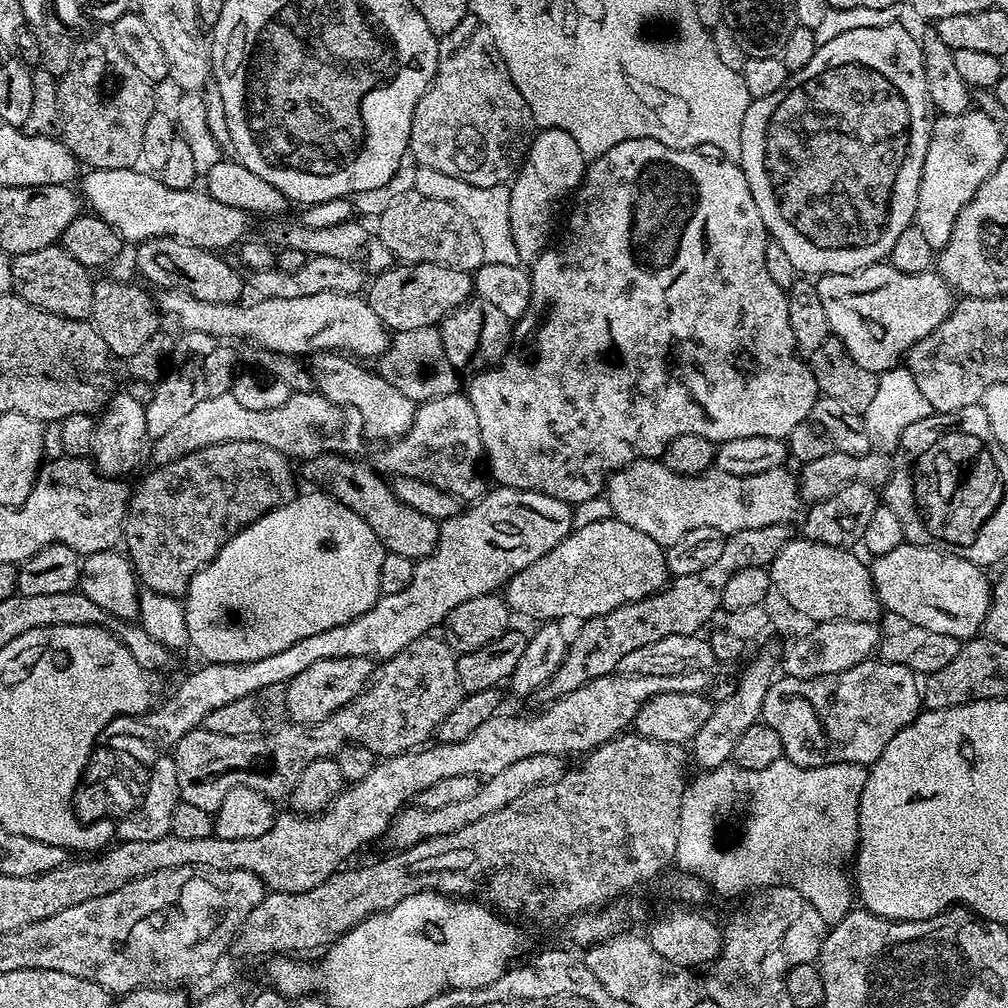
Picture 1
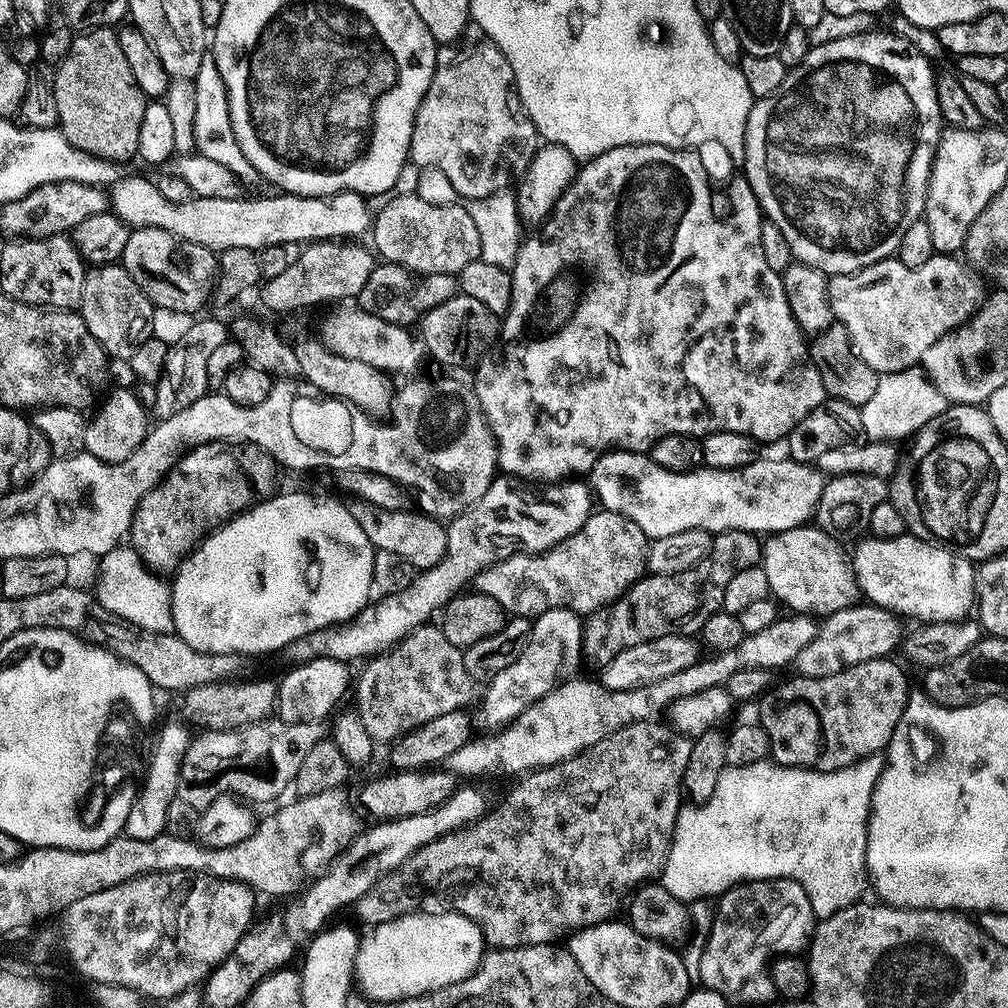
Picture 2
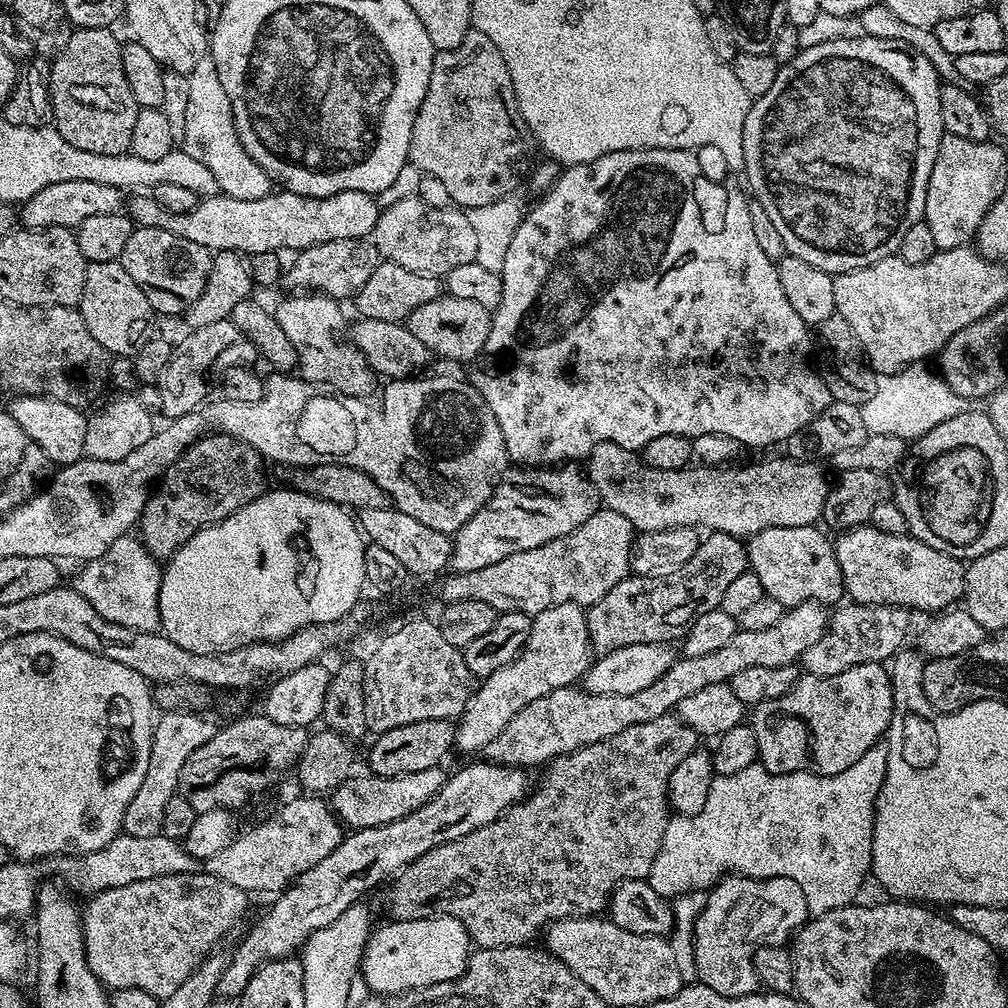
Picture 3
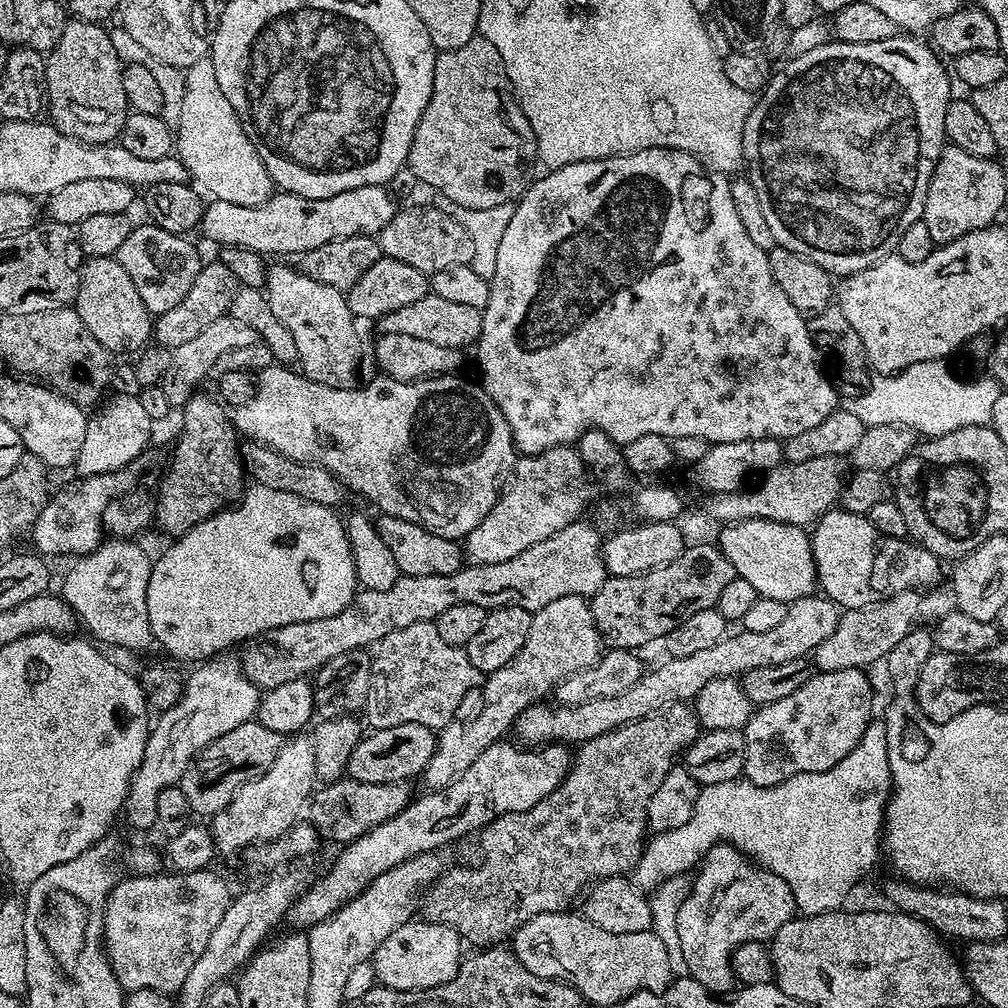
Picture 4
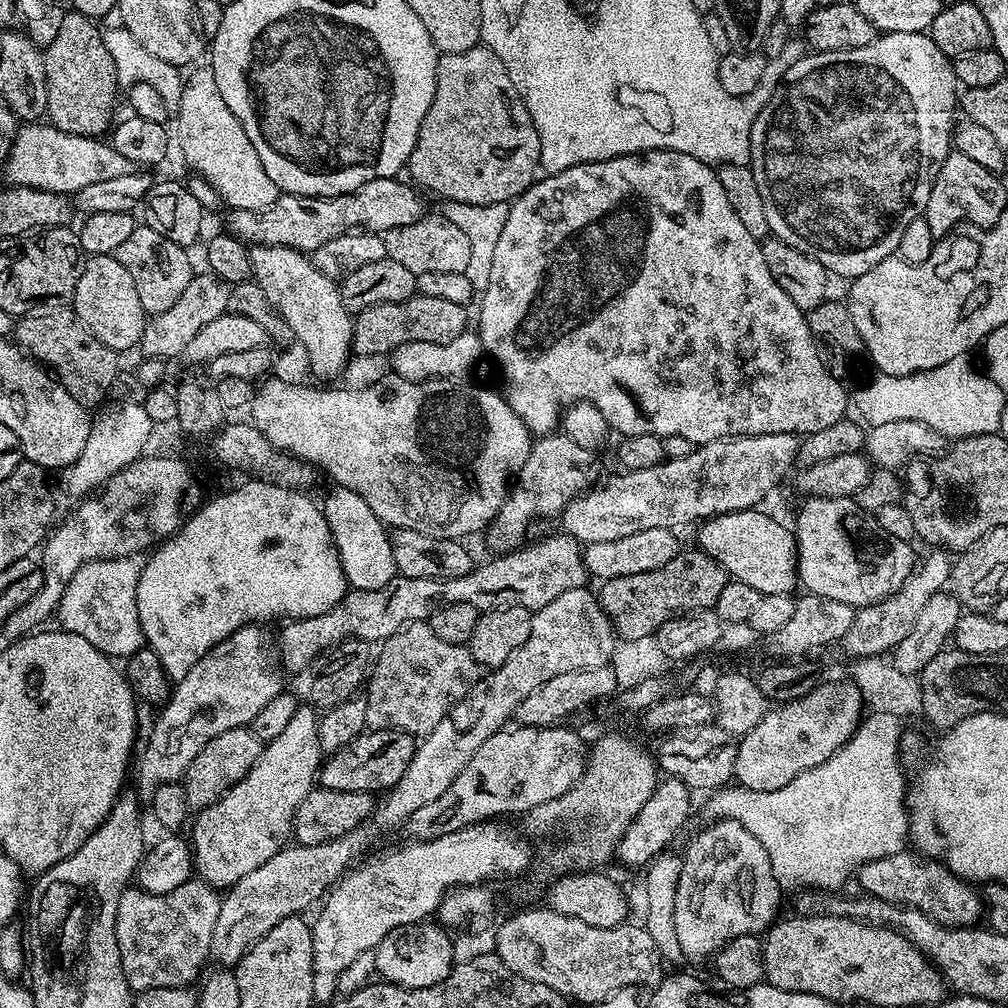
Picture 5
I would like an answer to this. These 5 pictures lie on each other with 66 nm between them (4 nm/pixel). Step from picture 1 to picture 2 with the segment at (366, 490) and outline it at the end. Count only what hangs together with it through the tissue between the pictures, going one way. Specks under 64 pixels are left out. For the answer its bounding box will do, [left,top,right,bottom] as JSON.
[348,498,448,570]

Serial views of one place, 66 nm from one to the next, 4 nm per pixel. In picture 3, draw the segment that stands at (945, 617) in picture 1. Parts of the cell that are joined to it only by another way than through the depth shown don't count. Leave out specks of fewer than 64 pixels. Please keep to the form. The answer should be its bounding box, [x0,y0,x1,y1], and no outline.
[836,526,965,614]

